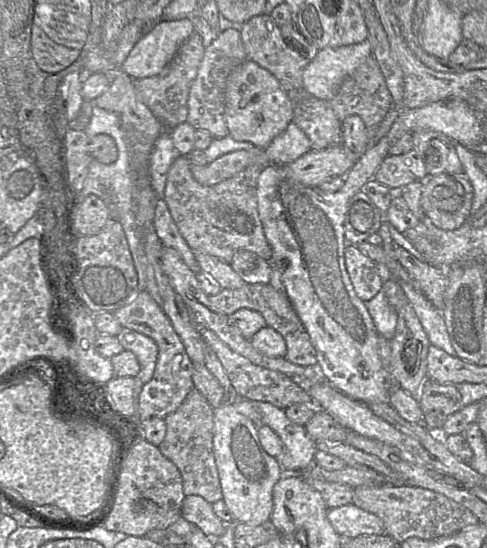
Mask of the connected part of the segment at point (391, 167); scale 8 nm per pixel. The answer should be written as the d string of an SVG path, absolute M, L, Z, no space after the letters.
M412 149L405 154L388 155L373 178L392 190L398 191L409 183L424 182L428 177L424 161L418 151Z

